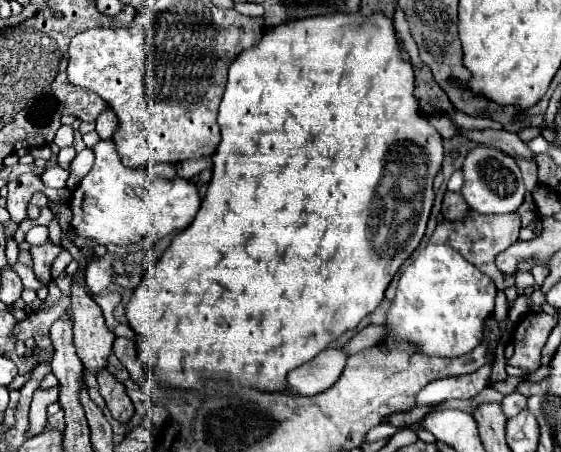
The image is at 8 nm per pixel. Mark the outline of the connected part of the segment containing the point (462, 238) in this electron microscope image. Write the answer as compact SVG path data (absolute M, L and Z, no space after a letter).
M467 210L465 218L461 218L461 220L439 222L433 236L431 236L431 242L441 242L445 246L451 246L467 262L471 262L483 274L487 274L499 290L505 290L507 288L505 276L495 268L495 256L519 240L519 230L521 230L521 220L519 220L517 212L503 214L503 216L485 216L485 214L479 214L475 210Z

